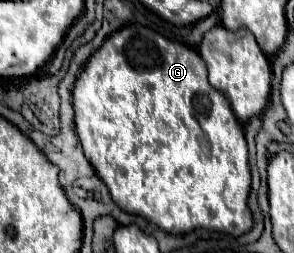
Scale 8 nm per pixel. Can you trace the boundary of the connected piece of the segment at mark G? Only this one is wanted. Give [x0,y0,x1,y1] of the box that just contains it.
[73,24,253,236]

